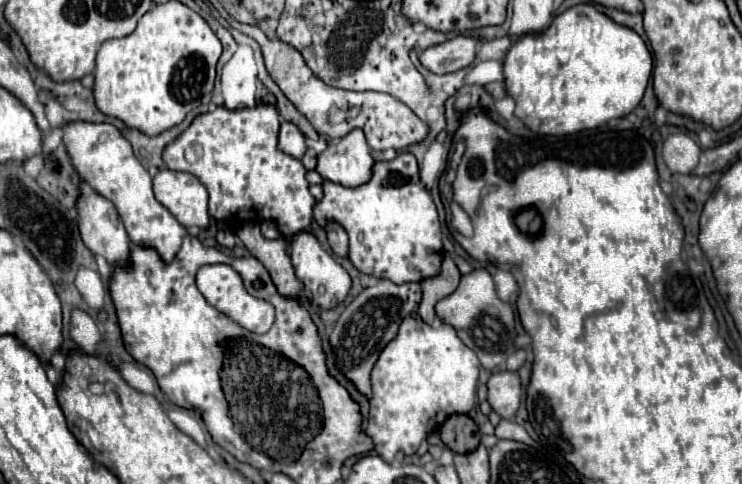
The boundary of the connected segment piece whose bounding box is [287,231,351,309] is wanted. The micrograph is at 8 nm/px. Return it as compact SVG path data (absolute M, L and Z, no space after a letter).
M301 231L287 239L287 245L291 249L291 263L295 265L295 275L305 283L305 289L311 291L311 299L321 305L323 309L333 309L342 303L351 289L351 277L349 273L321 247L319 239L309 233Z

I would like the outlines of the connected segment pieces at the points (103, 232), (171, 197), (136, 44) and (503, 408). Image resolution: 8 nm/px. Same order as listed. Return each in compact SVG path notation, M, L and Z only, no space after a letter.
M83 189L83 199L79 199L77 215L79 215L81 239L91 249L93 255L103 255L107 259L107 263L113 265L113 267L127 261L127 257L129 257L129 237L125 233L125 227L121 223L117 209L113 207L113 203L109 199L105 199L103 195L99 195L91 189L89 191Z
M161 169L153 177L155 199L185 227L207 227L207 189L191 173Z
M175 1L155 5L139 19L139 25L131 35L123 39L111 39L101 45L97 53L93 87L95 103L101 113L121 119L125 125L139 129L145 135L159 135L179 125L189 111L201 107L203 99L211 95L215 83L215 65L221 57L221 51L221 41L199 13Z
M497 371L487 381L487 401L497 415L513 419L521 403L521 381L517 373Z

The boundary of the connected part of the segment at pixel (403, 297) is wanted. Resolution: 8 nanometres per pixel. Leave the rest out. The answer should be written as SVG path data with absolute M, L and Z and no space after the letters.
M381 279L377 285L367 287L359 293L351 305L341 313L335 329L329 337L333 351L337 353L337 365L349 377L361 393L371 397L371 371L377 363L381 351L389 341L397 337L399 325L403 321L401 313L413 313L421 303L421 285L419 283L391 283L389 279Z

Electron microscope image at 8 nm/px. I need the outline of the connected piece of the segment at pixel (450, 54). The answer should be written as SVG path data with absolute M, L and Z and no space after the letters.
M457 35L445 43L433 45L421 53L421 63L433 73L453 73L469 67L475 61L479 39Z

